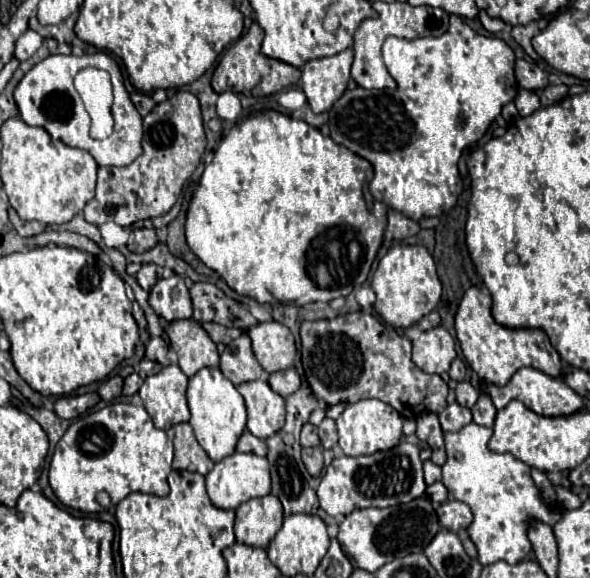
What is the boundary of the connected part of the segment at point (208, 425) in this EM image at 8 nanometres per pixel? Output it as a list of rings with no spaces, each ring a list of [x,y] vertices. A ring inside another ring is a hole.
[[[202,368],[188,380],[186,400],[192,414],[190,426],[194,428],[194,436],[212,462],[220,462],[220,458],[234,454],[236,442],[246,428],[246,406],[236,386],[224,378],[218,368]]]

